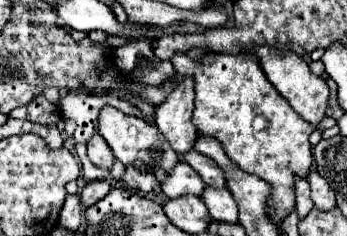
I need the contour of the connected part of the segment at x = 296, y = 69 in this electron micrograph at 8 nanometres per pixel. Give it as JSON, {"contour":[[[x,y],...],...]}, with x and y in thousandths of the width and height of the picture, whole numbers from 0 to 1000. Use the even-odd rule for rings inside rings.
{"contour":[[[746,195],[729,220],[746,237],[752,288],[758,288],[769,339],[798,373],[798,390],[816,415],[833,424],[833,441],[850,458],[850,475],[873,508],[896,517],[902,534],[919,534],[925,508],[942,492],[937,483],[942,475],[942,432],[948,432],[948,364],[942,364],[942,347],[925,322],[908,322],[896,305],[890,271],[873,246],[862,246],[850,220],[816,220],[816,212],[793,212],[793,203],[775,203],[775,195],[764,195],[764,203]]]}

